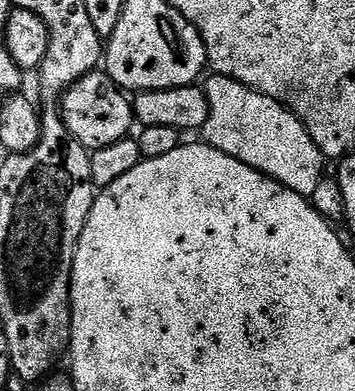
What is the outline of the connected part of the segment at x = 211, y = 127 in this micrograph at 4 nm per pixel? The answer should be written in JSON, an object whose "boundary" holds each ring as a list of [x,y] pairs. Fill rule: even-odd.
{"boundary":[[[209,76],[202,88],[210,103],[210,115],[202,130],[203,140],[246,163],[246,167],[254,167],[282,183],[282,187],[290,187],[290,191],[311,198],[314,187],[318,187],[320,178],[325,176],[326,158],[292,110],[233,77]]]}

